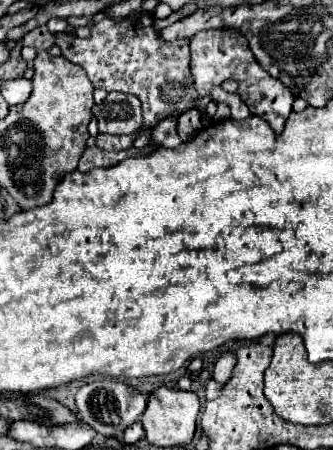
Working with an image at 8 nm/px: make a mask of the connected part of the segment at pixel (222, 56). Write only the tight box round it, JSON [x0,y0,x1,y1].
[190,29,294,133]

